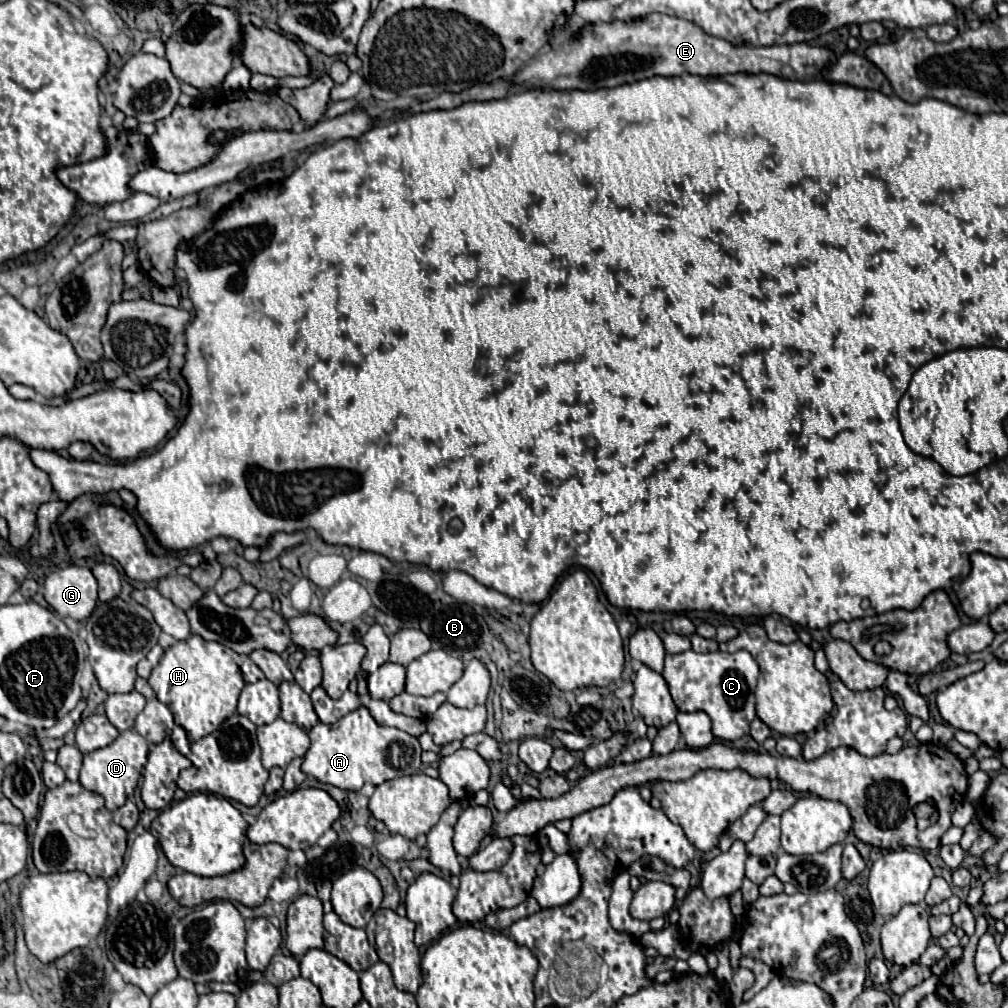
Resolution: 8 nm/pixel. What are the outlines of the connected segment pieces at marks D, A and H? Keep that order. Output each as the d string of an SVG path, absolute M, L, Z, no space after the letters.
M125 730L107 748L99 748L95 752L85 754L79 782L83 784L83 788L103 796L105 806L109 810L117 810L135 792L135 788L137 788L137 784L139 784L139 780L143 776L147 756L149 756L147 740L143 740L143 736L139 736L139 732L135 732L135 730Z
M361 706L335 724L319 722L309 732L311 748L305 754L301 770L319 782L333 784L343 790L359 790L365 782L381 784L385 780L415 774L421 768L421 744L399 728L381 726L371 712Z
M193 634L165 650L149 676L149 684L163 704L171 708L175 724L183 726L191 742L215 732L237 710L237 698L245 682L239 666L219 642L207 642Z

